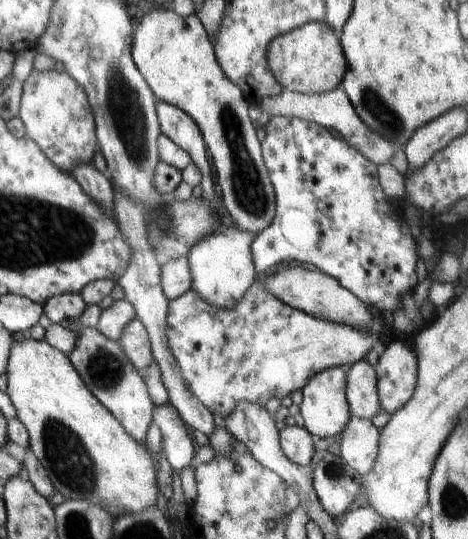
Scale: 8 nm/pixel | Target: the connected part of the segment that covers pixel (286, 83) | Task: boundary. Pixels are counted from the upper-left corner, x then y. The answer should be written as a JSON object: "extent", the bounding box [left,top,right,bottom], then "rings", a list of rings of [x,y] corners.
{"extent":[266,23,347,95],"rings":[[[307,23],[287,34],[274,38],[266,52],[268,69],[283,90],[304,95],[321,94],[341,86],[347,70],[338,35],[327,24]]]}

